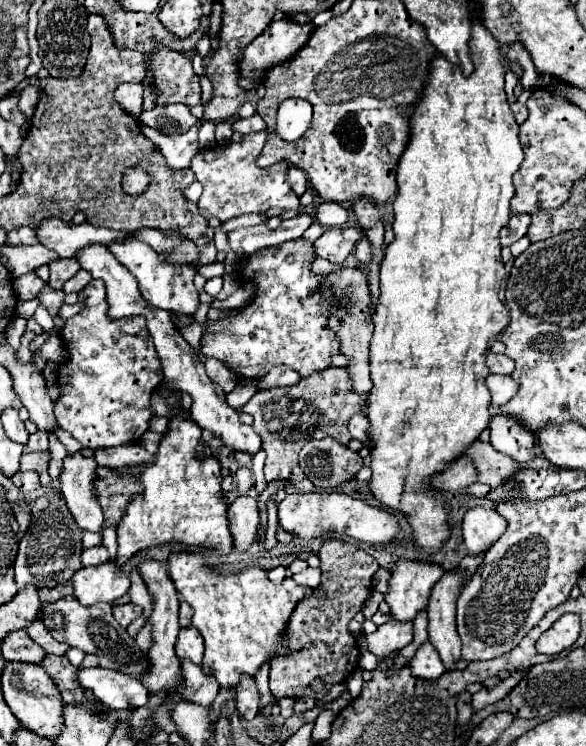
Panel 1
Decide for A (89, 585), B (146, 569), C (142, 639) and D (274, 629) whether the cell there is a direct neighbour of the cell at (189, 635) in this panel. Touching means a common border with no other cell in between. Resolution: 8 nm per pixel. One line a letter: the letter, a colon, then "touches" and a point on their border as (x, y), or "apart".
A: apart
B: touches (174, 645)
C: apart
D: touches (203, 641)

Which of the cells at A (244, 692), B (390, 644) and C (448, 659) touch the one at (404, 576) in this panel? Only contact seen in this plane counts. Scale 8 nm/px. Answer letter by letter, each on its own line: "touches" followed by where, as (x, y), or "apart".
A: apart
B: touches (400, 620)
C: touches (431, 590)

